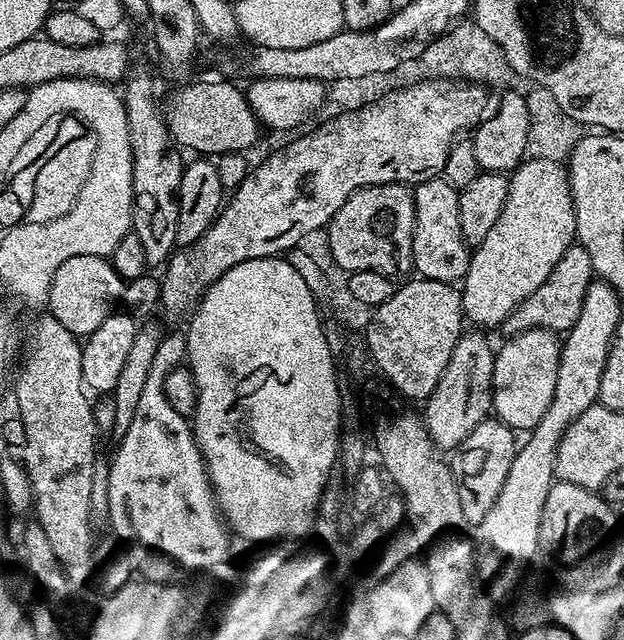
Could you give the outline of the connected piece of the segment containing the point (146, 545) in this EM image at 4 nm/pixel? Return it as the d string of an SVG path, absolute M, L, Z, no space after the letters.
M165 333L150 367L151 384L143 389L134 420L118 442L112 467L108 470L108 518L112 521L112 530L128 545L127 557L134 566L136 561L136 566L140 569L139 577L149 582L176 584L187 579L184 578L187 574L199 575L201 572L212 571L215 566L223 566L229 561L228 553L231 552L234 541L216 502L212 482L208 479L208 468L204 465L204 457L192 434L189 419L174 412L174 404L166 400L163 387L166 376L170 376L174 368L185 365L187 357L187 337L183 333Z

